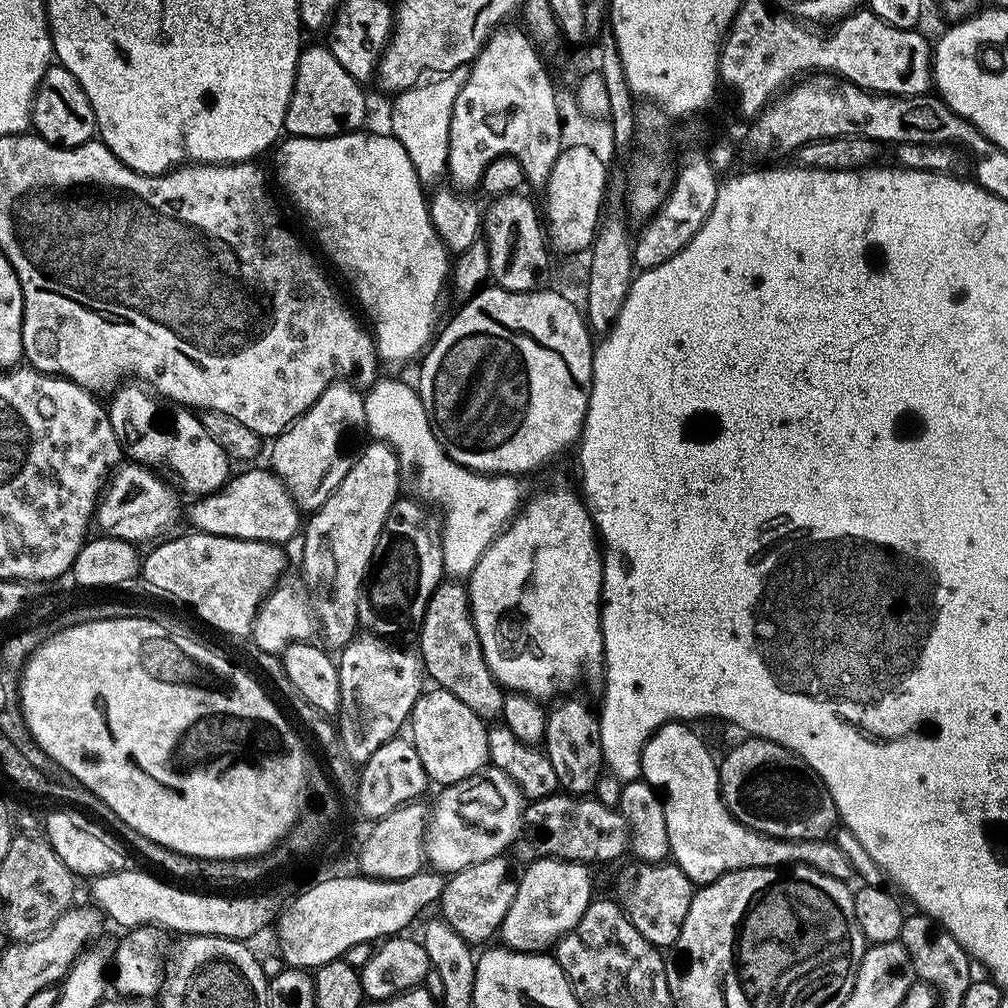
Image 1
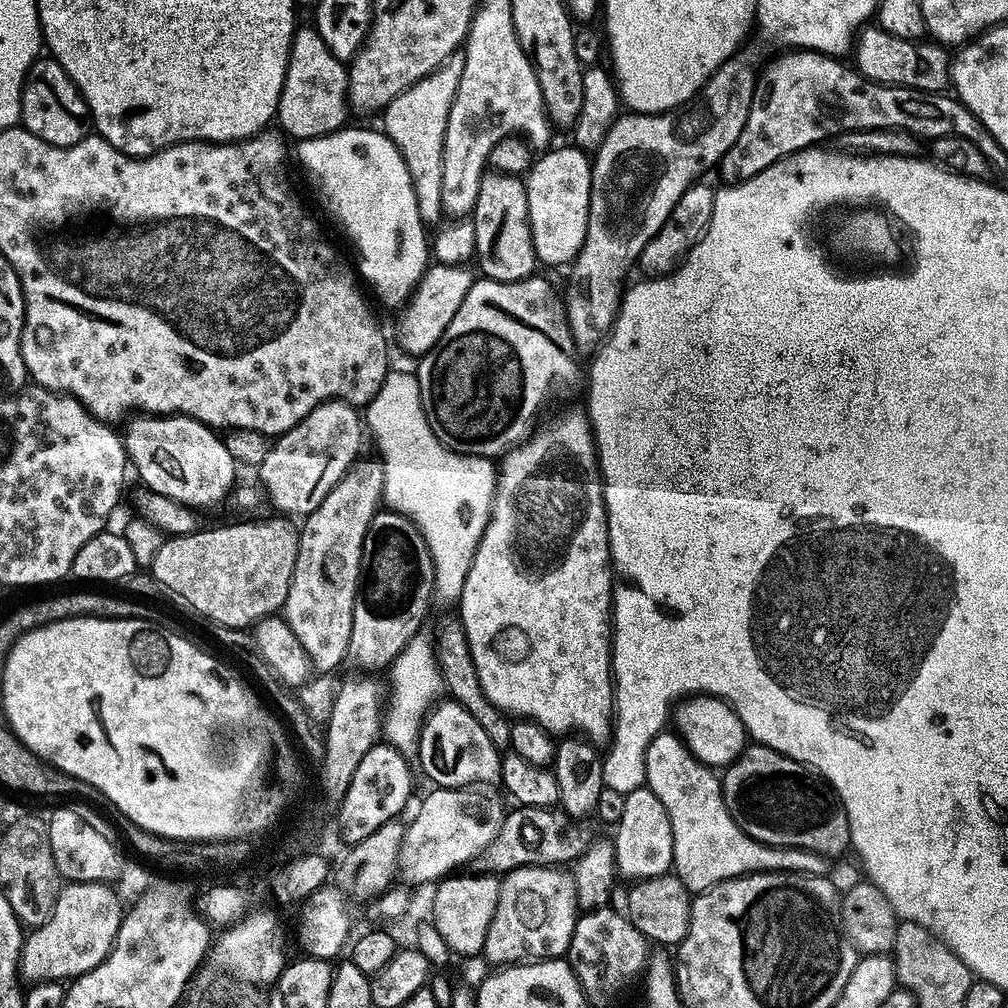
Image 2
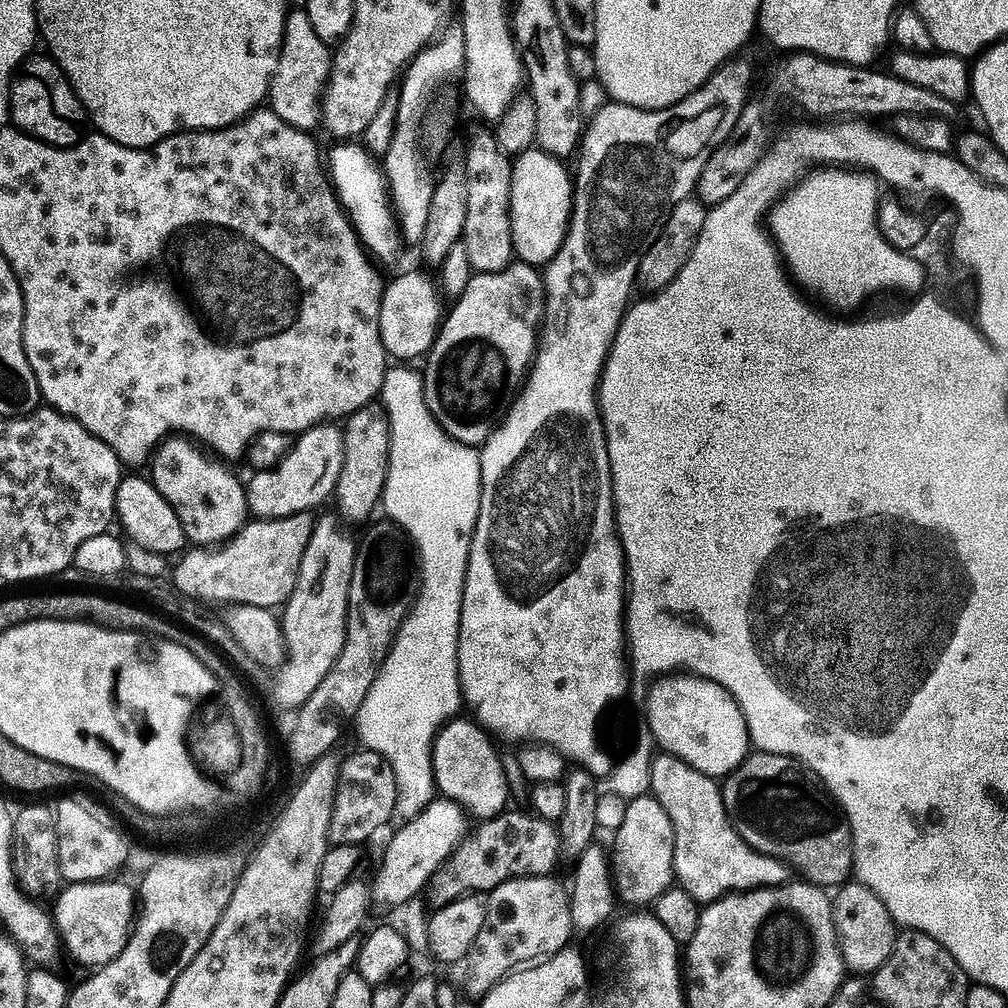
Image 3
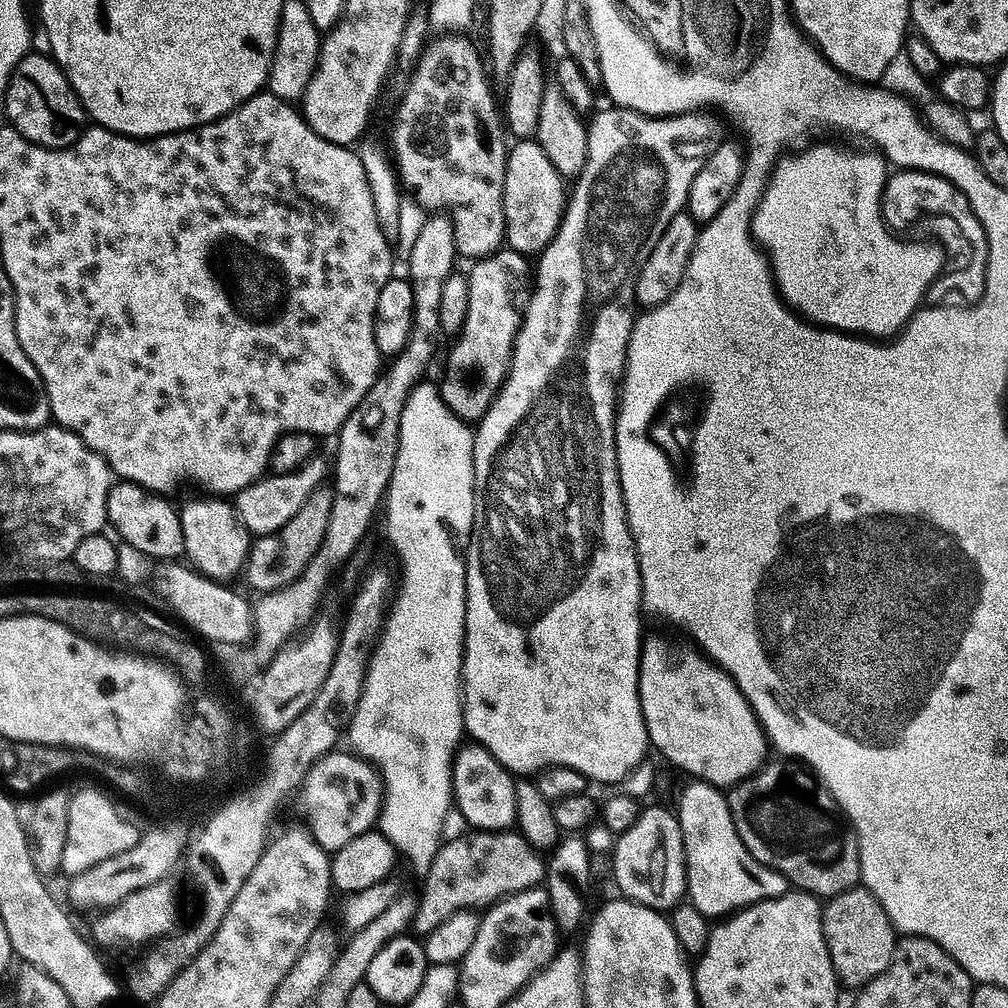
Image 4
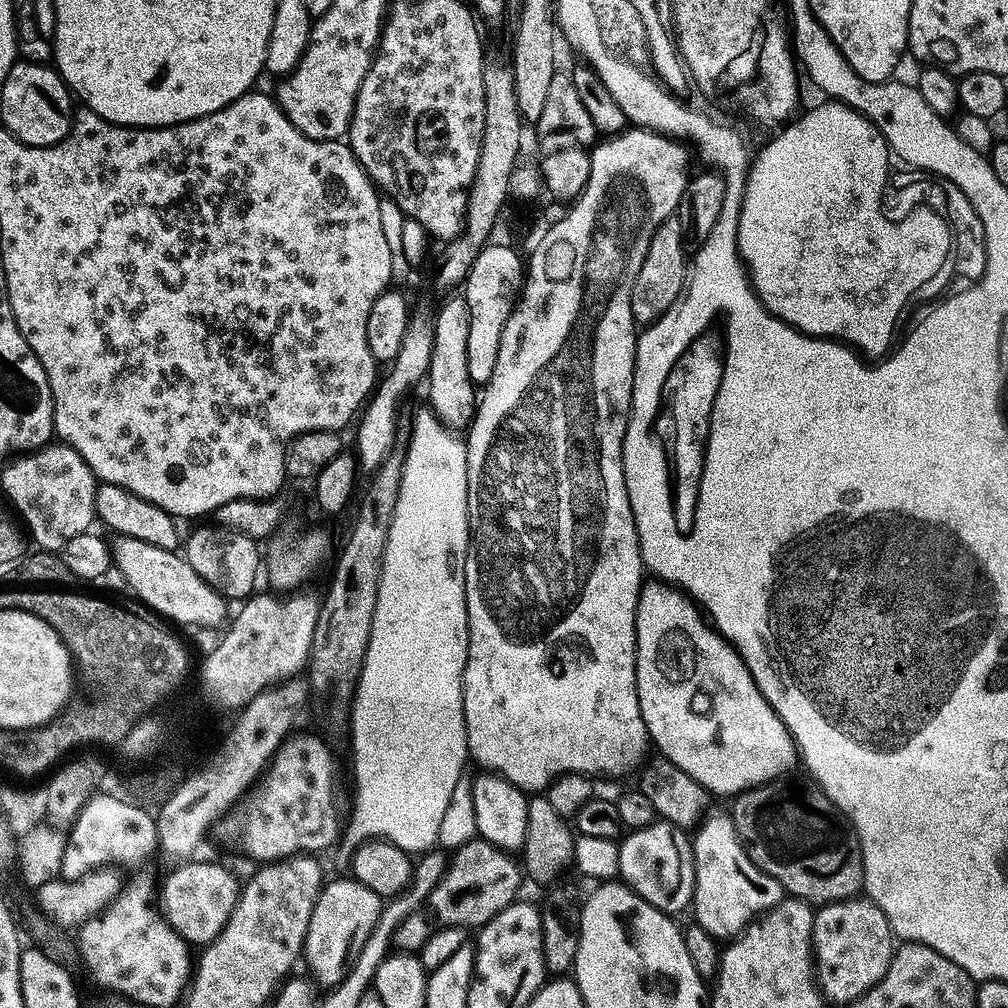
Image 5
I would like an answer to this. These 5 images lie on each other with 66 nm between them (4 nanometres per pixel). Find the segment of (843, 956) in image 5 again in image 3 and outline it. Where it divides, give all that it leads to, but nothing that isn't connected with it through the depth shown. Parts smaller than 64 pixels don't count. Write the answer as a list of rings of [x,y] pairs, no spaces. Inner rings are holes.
[[[849,882],[835,893],[832,909],[845,969],[852,974],[879,972],[880,967],[890,958],[898,935],[898,925],[892,919],[890,910],[886,910],[886,902],[882,902],[882,898],[878,898],[878,894],[874,894],[874,890],[866,885]]]

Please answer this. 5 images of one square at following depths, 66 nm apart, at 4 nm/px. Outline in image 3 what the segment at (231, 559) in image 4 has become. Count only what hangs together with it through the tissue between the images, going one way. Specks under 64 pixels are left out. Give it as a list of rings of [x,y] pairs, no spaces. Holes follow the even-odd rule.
[[[169,438],[156,449],[150,479],[154,487],[174,506],[182,522],[187,543],[202,548],[223,546],[249,523],[248,493],[225,461],[209,454],[188,438]]]

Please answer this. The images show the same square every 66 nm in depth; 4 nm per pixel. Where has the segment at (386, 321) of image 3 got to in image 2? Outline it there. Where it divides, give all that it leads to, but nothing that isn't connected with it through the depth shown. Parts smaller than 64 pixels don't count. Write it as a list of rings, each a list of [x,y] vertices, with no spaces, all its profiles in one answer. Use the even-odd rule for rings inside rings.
[[[431,265],[401,313],[403,316],[396,332],[399,346],[415,358],[431,353],[457,316],[477,278],[469,265]]]

